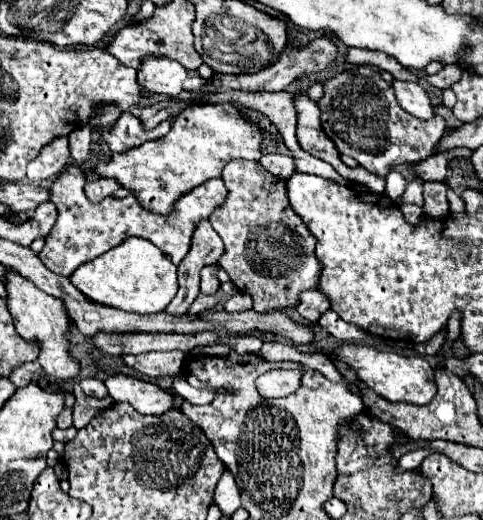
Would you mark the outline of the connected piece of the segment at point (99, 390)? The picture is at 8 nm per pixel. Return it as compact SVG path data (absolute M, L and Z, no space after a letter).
M99 378L81 380L79 386L83 388L83 392L85 392L87 396L95 396L95 398L105 398L105 396L107 396L107 388L105 388L103 380L99 380Z

